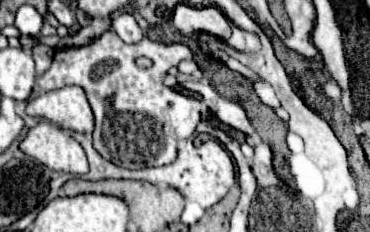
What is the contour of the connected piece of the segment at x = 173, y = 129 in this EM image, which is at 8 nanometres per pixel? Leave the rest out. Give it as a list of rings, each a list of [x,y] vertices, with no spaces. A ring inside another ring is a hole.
[[[106,33],[96,37],[90,45],[76,47],[76,49],[58,49],[54,53],[50,69],[38,77],[38,85],[42,91],[52,91],[64,85],[80,85],[90,101],[90,107],[96,117],[96,127],[92,131],[94,149],[108,161],[118,163],[126,169],[144,169],[144,167],[160,167],[168,165],[178,157],[178,141],[188,139],[194,135],[196,125],[200,123],[200,101],[194,97],[186,97],[176,89],[164,85],[164,77],[170,67],[178,65],[184,59],[192,59],[192,51],[184,43],[154,43],[154,41],[140,41],[138,45],[124,43],[118,35]],[[136,57],[148,57],[152,61],[150,67],[140,69],[136,65]]]

